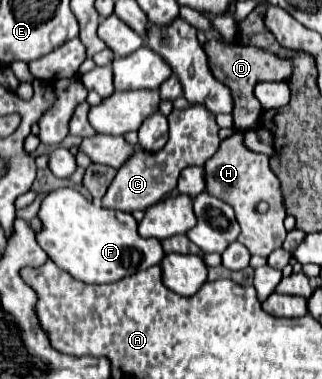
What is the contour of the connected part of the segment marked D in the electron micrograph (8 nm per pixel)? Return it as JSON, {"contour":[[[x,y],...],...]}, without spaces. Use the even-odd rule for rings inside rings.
{"contour":[[[208,40],[204,50],[208,54],[208,64],[210,64],[212,74],[232,90],[234,128],[236,130],[254,130],[262,116],[262,106],[254,96],[254,86],[258,82],[266,82],[266,80],[288,80],[288,76],[292,74],[292,62],[278,58],[276,54],[256,48],[256,46],[236,44],[236,48],[228,48],[228,46],[220,44],[218,40]]]}

